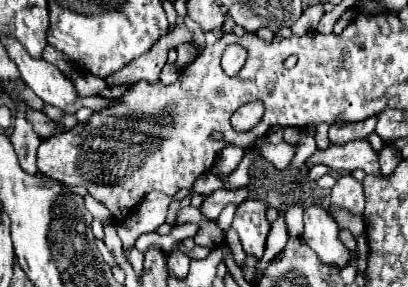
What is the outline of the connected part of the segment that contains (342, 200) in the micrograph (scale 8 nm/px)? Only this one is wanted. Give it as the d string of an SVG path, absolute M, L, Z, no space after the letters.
M341 176L331 190L331 208L341 208L353 216L361 216L365 210L363 184L353 176Z

